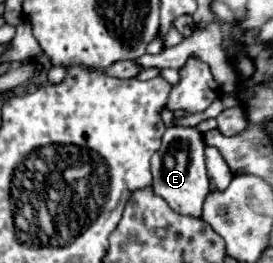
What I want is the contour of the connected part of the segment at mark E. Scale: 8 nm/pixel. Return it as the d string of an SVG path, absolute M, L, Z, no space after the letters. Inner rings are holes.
M168 127L162 135L162 147L152 155L152 177L154 191L160 195L176 213L200 217L204 195L208 195L208 175L204 167L204 139L194 127Z

